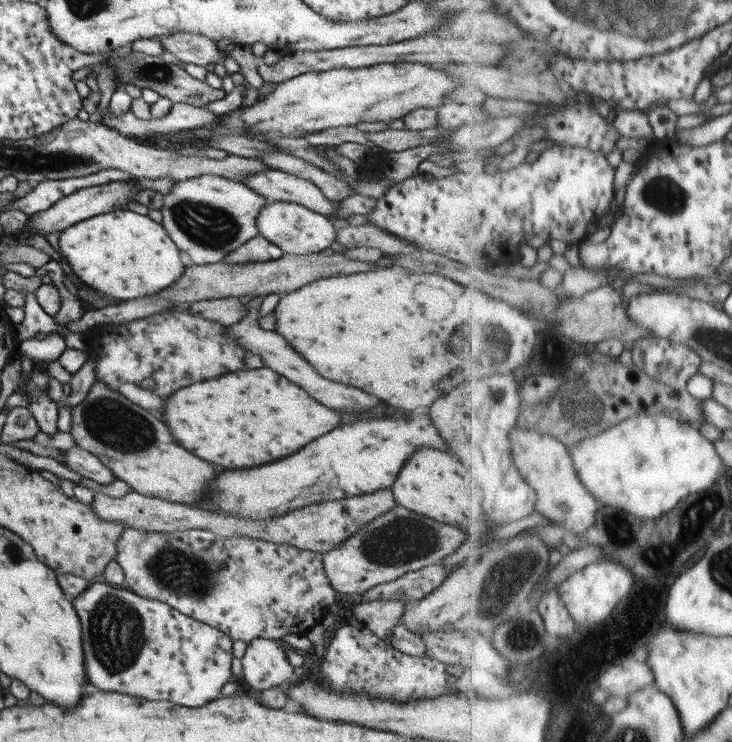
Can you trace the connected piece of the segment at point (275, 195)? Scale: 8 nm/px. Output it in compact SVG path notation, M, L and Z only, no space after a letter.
M275 169L251 174L239 181L268 201L295 203L326 217L339 210L339 201L327 200L321 190L309 180Z

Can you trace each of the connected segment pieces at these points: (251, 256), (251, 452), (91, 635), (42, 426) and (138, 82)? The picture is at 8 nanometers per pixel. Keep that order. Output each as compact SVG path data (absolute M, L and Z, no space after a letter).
M255 235L246 240L239 248L228 252L221 261L230 265L247 263L266 263L282 257L284 252L264 236Z
M260 367L253 370L239 369L229 374L221 374L213 380L203 380L175 390L163 404L163 422L171 432L173 440L199 456L201 460L221 466L221 468L249 468L279 460L309 440L333 430L341 424L338 414L325 408L313 398L309 398L301 388L283 380L271 369Z
M102 579L89 582L87 588L70 601L81 622L85 678L97 690L123 692L141 700L167 700L179 706L197 708L219 698L221 686L233 678L230 669L232 640L164 602L140 597L127 588L110 585Z
M43 361L33 362L29 377L18 380L19 400L27 400L27 410L31 412L39 431L51 435L57 432L56 420L58 419L57 403L51 401L47 395L47 382L52 379Z
M134 53L129 56L113 56L104 64L111 64L117 68L117 80L119 84L116 89L123 89L127 84L135 87L150 88L172 103L184 102L194 107L207 107L210 102L223 98L226 93L223 89L212 88L205 81L192 78L183 68L176 64L165 62L161 56L152 57L143 53Z

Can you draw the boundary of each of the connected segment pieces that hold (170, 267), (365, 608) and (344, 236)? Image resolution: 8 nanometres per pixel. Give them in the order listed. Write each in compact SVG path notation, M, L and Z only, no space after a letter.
M128 209L101 213L64 228L58 232L57 248L83 284L120 301L159 292L179 278L186 264L160 224Z
M363 601L353 607L352 618L354 622L373 632L387 646L394 646L390 632L395 628L404 609L404 604L399 601Z
M367 224L363 226L340 226L336 228L336 240L339 244L343 244L347 249L357 248L363 246L363 248L378 248L384 255L389 253L409 253L411 251L419 250L413 243L400 239L398 236L391 234L388 230L378 227L377 225Z

